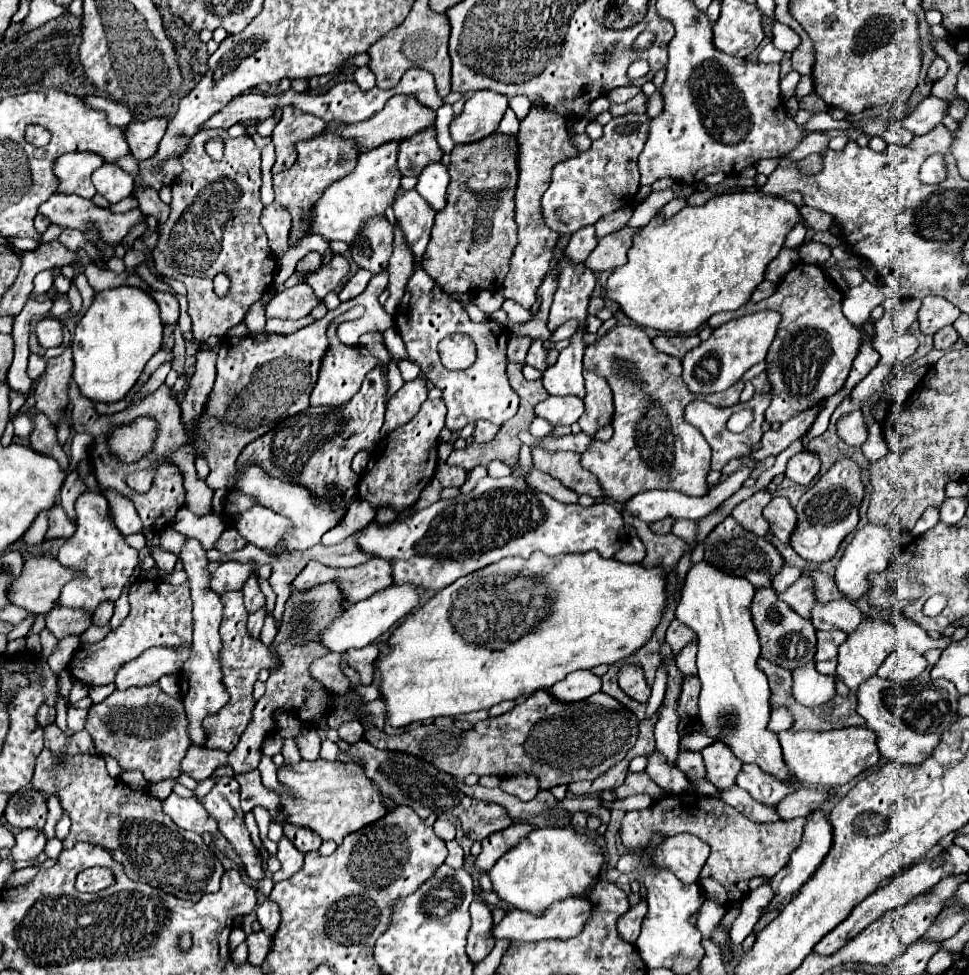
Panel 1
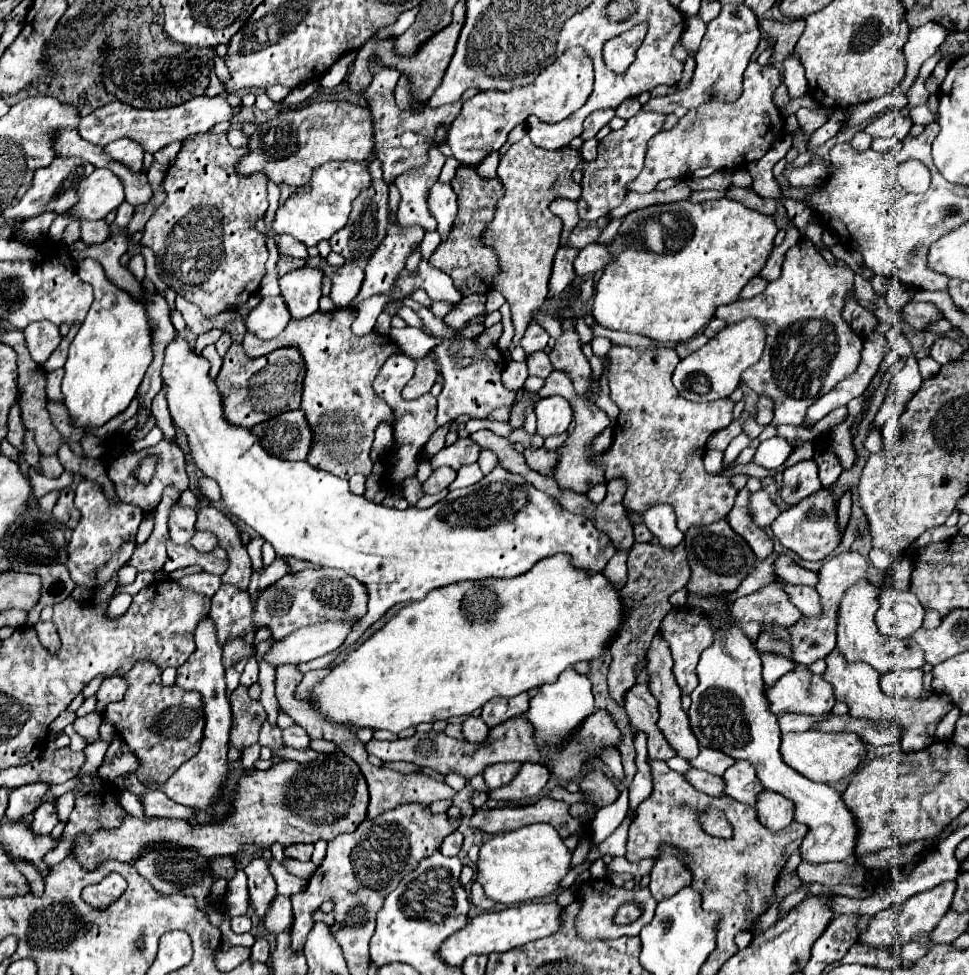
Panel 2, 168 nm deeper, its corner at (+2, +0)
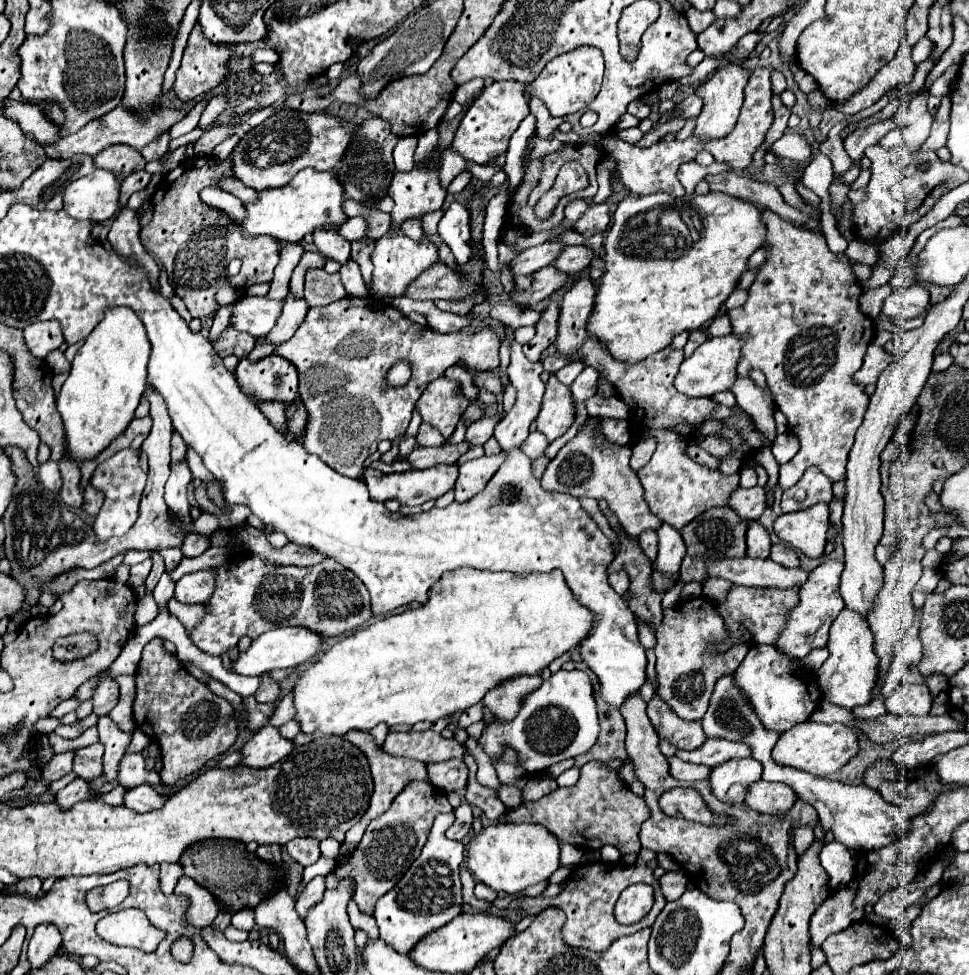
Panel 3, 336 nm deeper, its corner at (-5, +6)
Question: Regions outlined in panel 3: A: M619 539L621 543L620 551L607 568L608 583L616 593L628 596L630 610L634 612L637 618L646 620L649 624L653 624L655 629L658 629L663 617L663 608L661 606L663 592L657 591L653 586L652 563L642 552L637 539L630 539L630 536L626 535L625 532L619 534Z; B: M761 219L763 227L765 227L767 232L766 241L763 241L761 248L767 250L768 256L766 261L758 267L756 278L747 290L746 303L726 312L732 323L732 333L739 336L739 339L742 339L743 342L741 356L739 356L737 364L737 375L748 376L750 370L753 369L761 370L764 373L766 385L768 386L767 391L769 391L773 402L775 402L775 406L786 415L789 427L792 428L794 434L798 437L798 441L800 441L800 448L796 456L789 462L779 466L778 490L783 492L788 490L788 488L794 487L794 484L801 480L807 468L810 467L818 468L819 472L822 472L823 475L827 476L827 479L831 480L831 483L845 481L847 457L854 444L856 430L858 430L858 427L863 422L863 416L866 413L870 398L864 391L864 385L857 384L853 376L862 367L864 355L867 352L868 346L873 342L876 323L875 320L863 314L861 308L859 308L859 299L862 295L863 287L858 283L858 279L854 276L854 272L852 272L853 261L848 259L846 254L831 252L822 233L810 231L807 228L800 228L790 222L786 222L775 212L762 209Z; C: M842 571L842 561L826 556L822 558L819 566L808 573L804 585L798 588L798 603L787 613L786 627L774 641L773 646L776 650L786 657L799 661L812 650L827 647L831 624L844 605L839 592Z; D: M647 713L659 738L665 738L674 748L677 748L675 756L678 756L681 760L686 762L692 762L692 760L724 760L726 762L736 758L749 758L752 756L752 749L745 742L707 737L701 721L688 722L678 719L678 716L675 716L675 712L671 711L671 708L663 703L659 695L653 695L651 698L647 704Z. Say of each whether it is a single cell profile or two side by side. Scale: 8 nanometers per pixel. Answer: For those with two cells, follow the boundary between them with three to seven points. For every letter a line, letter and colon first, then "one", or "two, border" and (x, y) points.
A: two, border (608, 574), (618, 570), (622, 570), (625, 573), (629, 579), (628, 595)
B: one
C: one
D: two, border (707, 737), (700, 747), (690, 750), (677, 749)

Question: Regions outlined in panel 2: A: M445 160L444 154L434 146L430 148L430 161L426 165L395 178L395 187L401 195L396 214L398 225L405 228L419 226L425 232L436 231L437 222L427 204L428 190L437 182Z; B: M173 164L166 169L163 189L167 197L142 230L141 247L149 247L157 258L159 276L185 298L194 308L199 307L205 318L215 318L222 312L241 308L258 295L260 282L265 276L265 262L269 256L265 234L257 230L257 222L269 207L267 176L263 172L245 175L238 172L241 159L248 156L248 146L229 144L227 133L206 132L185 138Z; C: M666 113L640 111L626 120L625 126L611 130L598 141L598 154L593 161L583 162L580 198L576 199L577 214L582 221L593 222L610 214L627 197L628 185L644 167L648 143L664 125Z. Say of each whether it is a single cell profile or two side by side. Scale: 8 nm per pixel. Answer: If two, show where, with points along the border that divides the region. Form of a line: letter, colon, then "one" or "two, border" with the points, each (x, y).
A: one
B: one
C: one

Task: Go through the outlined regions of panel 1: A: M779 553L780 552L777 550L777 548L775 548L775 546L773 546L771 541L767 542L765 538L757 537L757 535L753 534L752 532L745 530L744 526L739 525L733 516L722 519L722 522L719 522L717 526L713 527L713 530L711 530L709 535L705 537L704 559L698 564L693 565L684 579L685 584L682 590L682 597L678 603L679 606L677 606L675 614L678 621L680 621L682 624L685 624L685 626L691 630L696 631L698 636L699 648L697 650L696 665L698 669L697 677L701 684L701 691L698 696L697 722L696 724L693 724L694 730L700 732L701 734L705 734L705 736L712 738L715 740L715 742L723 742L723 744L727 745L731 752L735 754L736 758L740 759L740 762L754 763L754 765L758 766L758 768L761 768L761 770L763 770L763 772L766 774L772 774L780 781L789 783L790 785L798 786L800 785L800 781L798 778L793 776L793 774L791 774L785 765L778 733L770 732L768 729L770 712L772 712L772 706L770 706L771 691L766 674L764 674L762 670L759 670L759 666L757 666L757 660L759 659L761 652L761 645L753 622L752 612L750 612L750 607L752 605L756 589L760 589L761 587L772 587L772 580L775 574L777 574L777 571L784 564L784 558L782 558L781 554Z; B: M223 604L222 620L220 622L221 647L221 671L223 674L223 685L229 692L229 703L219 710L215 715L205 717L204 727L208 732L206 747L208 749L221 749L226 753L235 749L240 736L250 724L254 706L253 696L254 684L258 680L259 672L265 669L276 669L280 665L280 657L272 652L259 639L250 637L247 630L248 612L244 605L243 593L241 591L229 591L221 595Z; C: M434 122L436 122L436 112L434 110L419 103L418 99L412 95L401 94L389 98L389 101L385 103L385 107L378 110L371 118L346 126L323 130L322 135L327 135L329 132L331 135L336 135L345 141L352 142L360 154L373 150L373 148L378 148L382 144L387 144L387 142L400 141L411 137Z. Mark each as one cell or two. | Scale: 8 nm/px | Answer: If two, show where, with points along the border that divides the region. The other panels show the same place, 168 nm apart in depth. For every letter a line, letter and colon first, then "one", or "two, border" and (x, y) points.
A: two, border (704, 558), (709, 564), (720, 571), (744, 577), (756, 588)
B: one
C: one

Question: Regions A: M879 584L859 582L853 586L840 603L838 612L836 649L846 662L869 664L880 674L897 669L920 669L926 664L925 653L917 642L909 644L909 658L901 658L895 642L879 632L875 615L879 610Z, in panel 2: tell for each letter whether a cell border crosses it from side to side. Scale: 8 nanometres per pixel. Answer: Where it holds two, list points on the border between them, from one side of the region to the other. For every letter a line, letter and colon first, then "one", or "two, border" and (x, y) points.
A: one

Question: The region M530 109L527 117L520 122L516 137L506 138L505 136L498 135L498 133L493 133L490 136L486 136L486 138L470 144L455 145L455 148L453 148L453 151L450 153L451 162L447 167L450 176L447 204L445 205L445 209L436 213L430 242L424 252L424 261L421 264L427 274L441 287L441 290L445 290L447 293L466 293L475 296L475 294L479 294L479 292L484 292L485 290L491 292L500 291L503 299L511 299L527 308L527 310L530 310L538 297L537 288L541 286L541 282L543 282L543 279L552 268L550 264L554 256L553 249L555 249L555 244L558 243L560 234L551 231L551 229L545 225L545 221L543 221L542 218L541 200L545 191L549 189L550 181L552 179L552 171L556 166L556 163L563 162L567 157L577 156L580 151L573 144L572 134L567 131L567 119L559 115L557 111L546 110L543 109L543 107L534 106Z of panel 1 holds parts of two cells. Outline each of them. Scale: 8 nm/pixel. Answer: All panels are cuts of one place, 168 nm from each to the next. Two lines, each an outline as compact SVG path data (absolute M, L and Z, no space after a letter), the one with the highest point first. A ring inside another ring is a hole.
M543 107L530 108L527 117L520 122L516 136L517 166L519 178L515 190L515 223L517 224L517 245L509 260L509 271L500 288L503 299L511 299L530 310L537 300L537 288L547 276L552 266L553 249L558 243L560 234L551 231L542 218L541 200L549 189L552 171L556 163L563 162L567 157L579 155L579 149L574 146L572 134L567 131L567 119L557 111L546 110Z
M493 133L490 136L486 136L479 141L470 144L455 145L450 153L451 162L447 167L448 174L450 176L450 184L447 192L447 204L445 209L436 213L434 223L432 226L430 242L424 252L424 261L422 262L422 268L427 272L429 276L441 287L441 290L445 290L447 293L466 293L472 296L489 290L491 292L498 292L502 287L502 283L509 271L509 260L513 255L513 248L517 245L517 224L515 223L515 190L517 188L517 179L519 178L518 166L517 166L517 143L516 137L506 138L505 136Z

